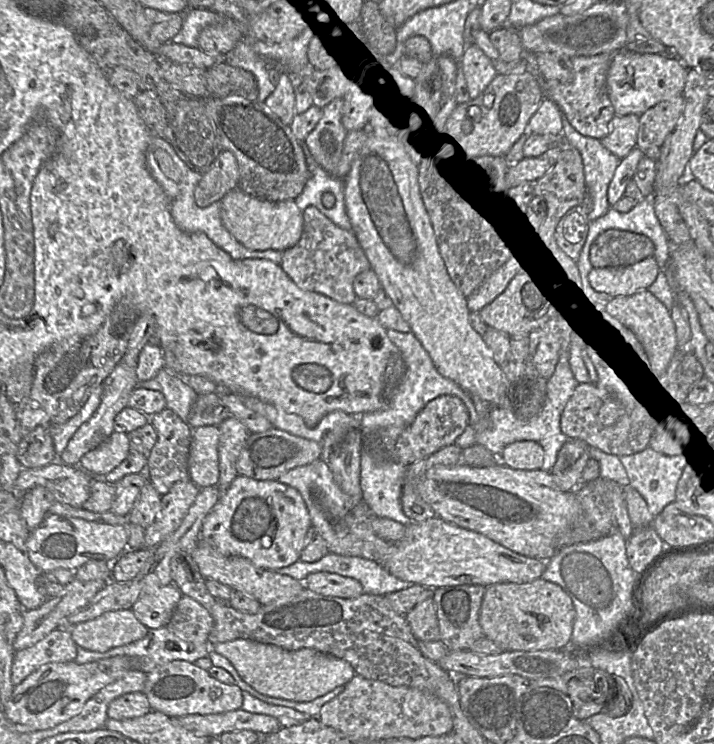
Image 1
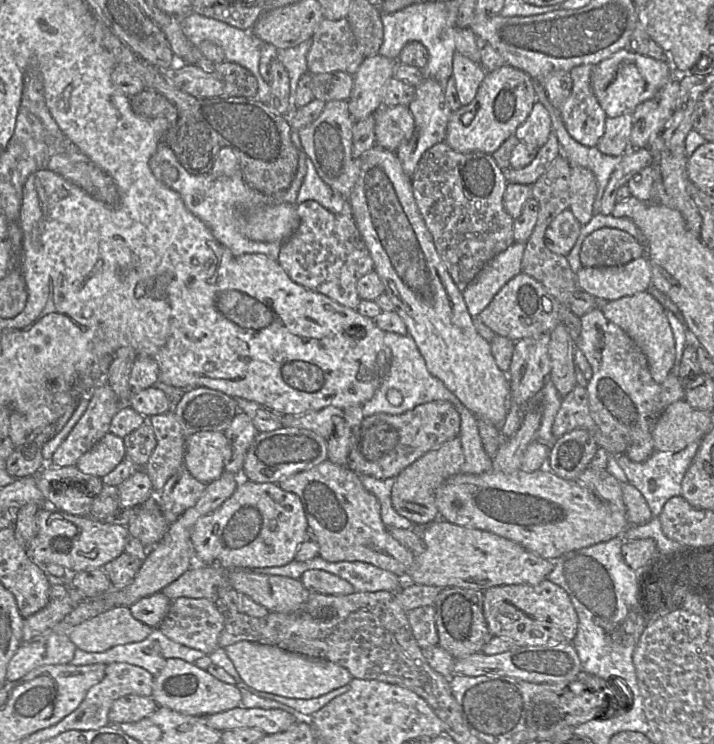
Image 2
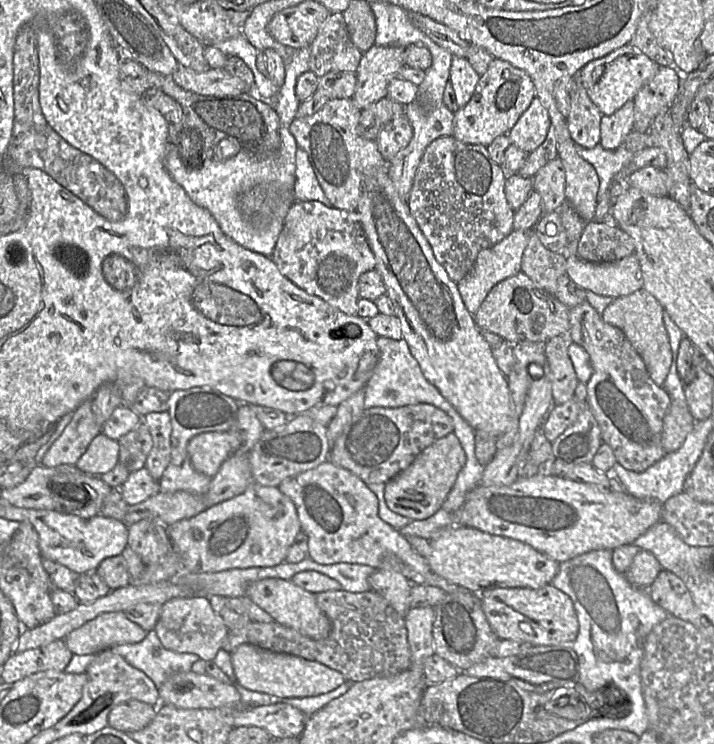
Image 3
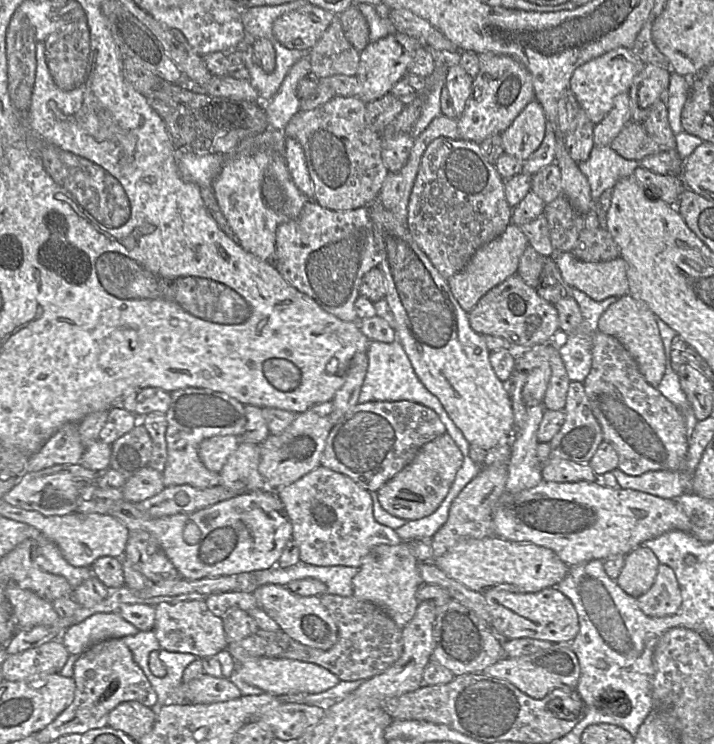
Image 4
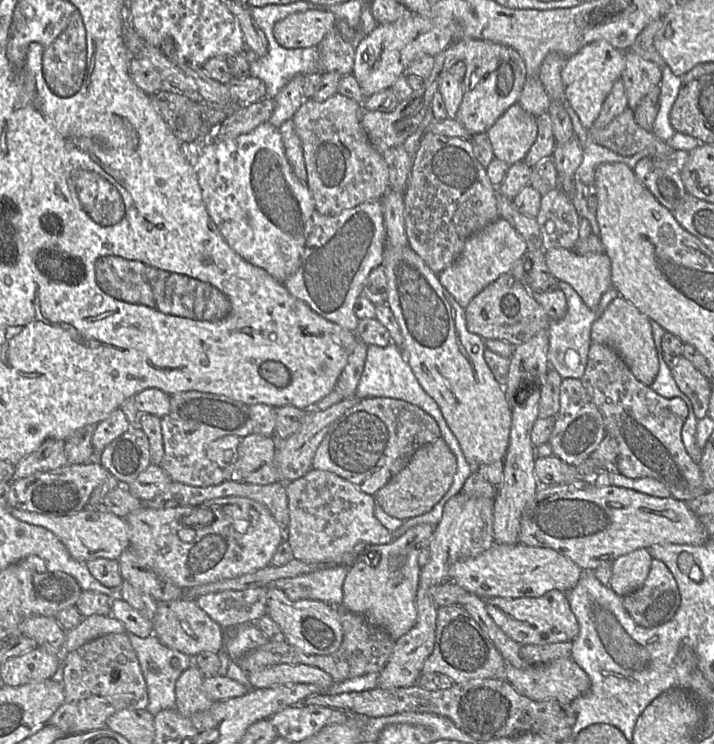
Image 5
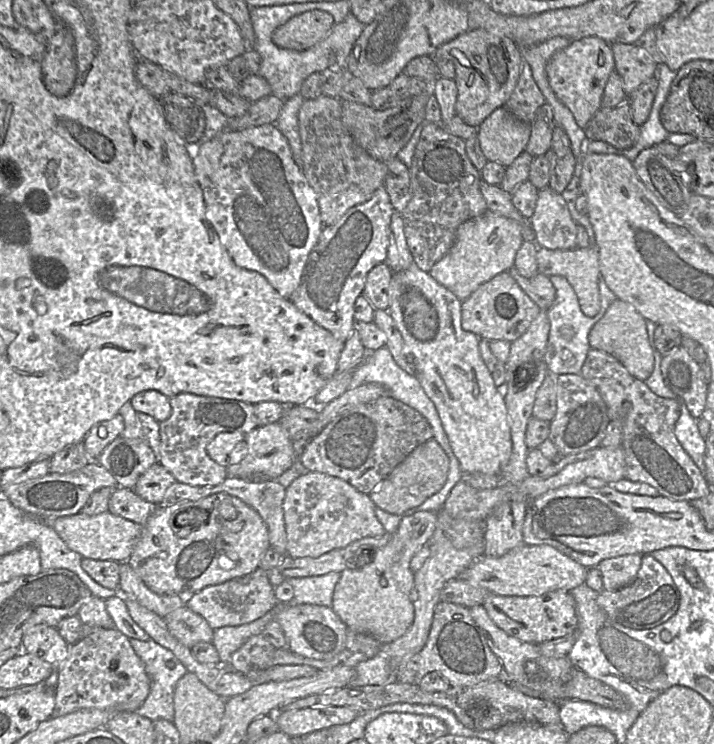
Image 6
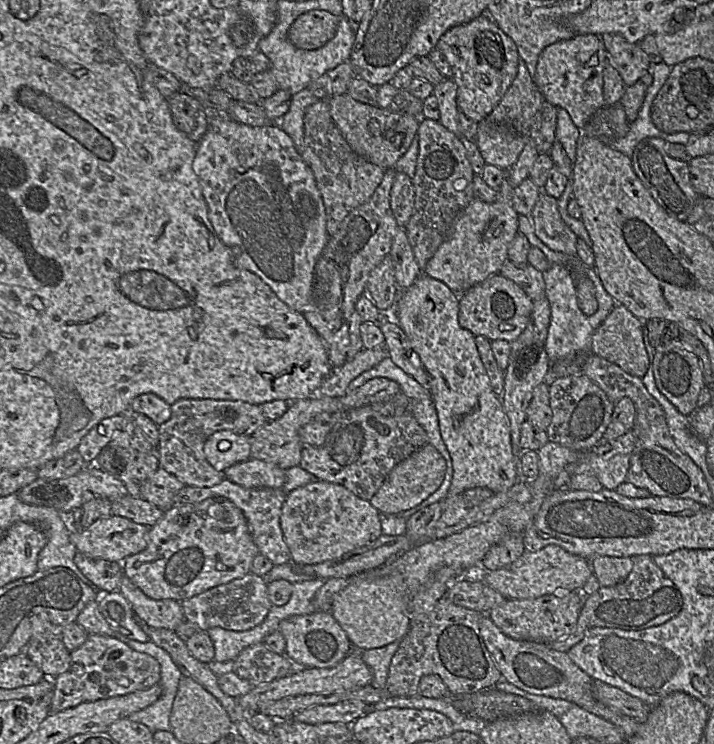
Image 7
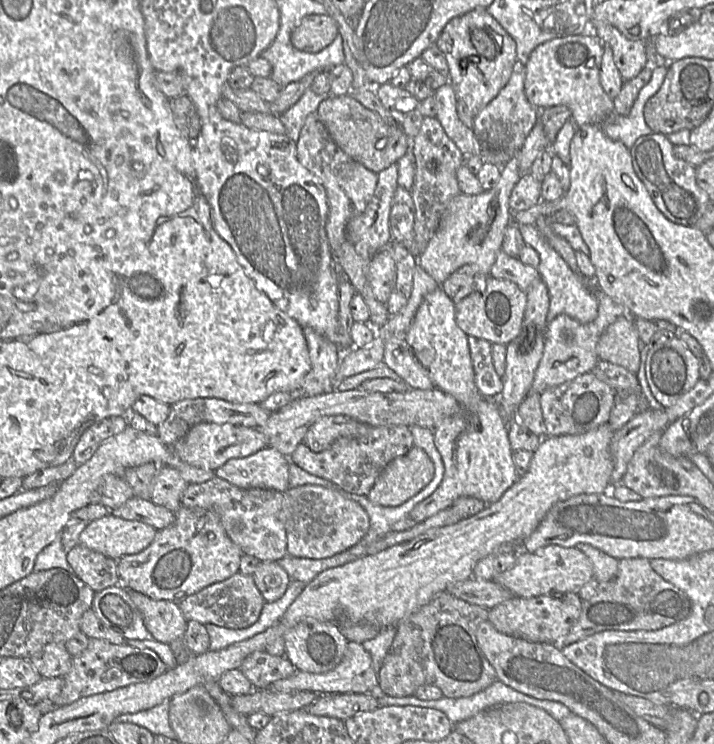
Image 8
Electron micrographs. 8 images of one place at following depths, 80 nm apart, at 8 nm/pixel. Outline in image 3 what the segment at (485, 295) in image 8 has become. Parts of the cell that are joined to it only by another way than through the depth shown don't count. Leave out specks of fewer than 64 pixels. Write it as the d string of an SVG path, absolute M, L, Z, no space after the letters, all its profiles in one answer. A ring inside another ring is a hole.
M521 272L491 289L474 314L474 320L479 329L497 334L512 345L527 341L546 343L559 335L567 338L570 329L569 308L554 296L538 289Z

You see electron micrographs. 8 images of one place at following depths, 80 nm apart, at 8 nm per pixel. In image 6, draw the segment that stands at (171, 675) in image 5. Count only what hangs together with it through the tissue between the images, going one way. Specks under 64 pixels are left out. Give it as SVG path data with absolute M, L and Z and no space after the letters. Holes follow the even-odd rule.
M131 638L130 644L145 665L150 678L150 692L136 713L155 722L174 718L174 693L177 682L187 673L185 666L173 652L152 639L141 641Z

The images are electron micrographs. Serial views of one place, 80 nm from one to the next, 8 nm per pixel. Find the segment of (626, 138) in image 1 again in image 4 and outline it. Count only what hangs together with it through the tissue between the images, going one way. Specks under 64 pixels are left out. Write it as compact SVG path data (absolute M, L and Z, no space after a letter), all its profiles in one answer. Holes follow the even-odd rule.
M629 93L618 94L609 113L593 129L594 144L609 146L622 128L631 121Z

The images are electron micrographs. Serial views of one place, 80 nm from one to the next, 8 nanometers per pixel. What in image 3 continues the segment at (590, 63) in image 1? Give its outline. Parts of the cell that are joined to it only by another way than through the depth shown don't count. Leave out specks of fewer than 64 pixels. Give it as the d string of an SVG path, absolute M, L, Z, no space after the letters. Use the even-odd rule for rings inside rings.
M578 73L573 78L576 83L576 93L566 118L567 128L571 139L576 145L592 149L600 141L602 114L580 83Z

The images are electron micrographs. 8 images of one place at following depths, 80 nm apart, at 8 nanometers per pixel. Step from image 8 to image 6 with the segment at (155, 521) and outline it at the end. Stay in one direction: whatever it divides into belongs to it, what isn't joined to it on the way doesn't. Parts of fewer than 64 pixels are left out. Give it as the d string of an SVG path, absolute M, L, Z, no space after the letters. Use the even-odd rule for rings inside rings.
M117 487L110 496L108 512L143 526L156 507L138 496L133 489Z

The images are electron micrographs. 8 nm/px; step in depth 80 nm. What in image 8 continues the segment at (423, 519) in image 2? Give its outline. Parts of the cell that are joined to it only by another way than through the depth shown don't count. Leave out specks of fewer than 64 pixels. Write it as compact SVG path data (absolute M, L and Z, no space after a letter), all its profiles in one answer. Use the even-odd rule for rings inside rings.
M413 446L407 453L394 458L386 465L370 489L368 498L377 505L399 506L419 493L432 480L434 472L434 464L427 453Z

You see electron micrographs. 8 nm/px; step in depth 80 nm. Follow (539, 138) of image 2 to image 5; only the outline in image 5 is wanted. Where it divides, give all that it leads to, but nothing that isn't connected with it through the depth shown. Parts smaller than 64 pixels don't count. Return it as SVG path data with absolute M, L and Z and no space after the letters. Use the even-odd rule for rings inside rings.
M515 103L487 130L494 158L509 165L523 161L537 138L536 117Z

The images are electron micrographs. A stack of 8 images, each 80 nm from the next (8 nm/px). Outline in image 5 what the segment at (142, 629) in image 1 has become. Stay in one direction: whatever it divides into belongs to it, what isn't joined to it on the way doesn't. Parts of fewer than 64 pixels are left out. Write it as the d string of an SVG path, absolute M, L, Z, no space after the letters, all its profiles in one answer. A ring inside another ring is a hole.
M111 614L91 615L85 617L75 628L66 631L63 652L60 654L60 663L64 662L66 654L81 647L85 643L100 636L112 633L125 633L123 623Z

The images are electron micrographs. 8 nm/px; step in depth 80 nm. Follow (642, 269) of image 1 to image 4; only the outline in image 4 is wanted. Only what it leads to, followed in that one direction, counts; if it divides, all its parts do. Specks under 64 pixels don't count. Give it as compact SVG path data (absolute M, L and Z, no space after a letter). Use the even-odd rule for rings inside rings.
M572 251L555 252L553 260L563 281L571 288L585 293L594 301L602 301L608 297L621 297L629 293L627 264L621 257L604 262L584 262L574 256Z

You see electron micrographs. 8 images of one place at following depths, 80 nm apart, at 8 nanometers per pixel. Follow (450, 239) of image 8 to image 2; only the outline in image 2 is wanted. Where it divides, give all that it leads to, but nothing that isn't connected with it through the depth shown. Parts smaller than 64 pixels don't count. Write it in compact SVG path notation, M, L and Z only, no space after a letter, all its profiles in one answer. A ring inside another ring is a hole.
M514 242L488 261L478 275L462 291L469 314L477 317L499 290L521 273L524 243Z

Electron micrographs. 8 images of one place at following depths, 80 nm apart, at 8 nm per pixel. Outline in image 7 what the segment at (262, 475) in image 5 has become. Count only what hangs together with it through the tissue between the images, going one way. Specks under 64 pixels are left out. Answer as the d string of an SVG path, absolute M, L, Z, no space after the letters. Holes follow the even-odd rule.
M314 395L290 402L287 410L281 417L267 421L251 434L250 458L274 463L285 470L299 465L303 447L299 435L300 428L317 414L323 412L342 412L344 410L345 407L341 402L341 397Z

